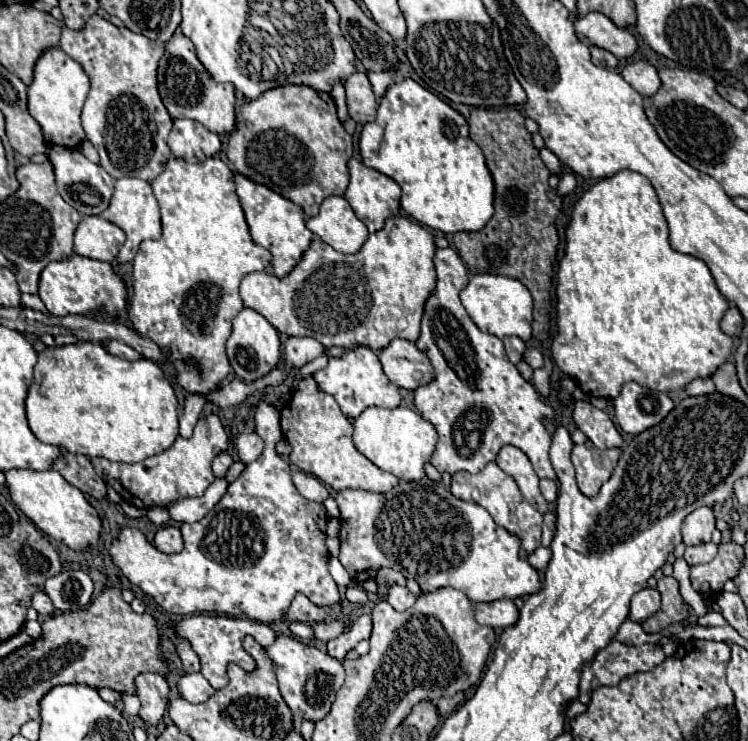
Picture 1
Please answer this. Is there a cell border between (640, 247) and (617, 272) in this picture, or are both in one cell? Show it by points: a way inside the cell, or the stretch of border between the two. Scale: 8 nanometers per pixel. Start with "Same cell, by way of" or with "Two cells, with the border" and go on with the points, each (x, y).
Same cell, by way of (631, 252), (618, 272)

